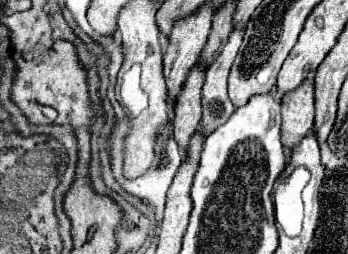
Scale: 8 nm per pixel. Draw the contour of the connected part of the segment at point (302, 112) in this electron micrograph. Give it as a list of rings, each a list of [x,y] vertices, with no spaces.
[[[307,78],[301,86],[297,86],[297,90],[291,90],[281,98],[281,114],[283,114],[281,140],[289,150],[313,128],[315,120],[313,90],[315,84],[311,78]]]

